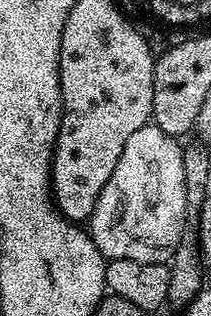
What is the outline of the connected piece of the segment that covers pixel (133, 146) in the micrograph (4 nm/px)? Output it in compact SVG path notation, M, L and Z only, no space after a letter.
M152 124L139 128L139 132L127 139L123 156L119 156L119 164L115 164L111 180L103 184L103 192L99 192L99 200L95 200L93 215L87 219L89 234L104 258L163 263L170 261L180 238L187 231L187 190L184 187L183 158L182 143Z

